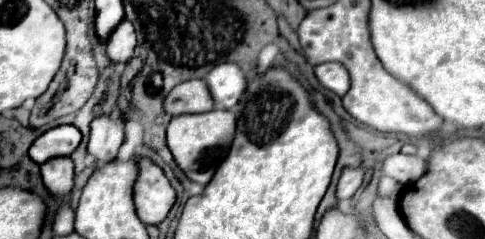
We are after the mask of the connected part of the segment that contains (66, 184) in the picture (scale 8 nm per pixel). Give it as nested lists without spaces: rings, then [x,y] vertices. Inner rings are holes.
[[[70,156],[50,158],[40,166],[40,170],[42,170],[42,180],[52,194],[64,196],[70,192],[74,178],[74,162]]]

